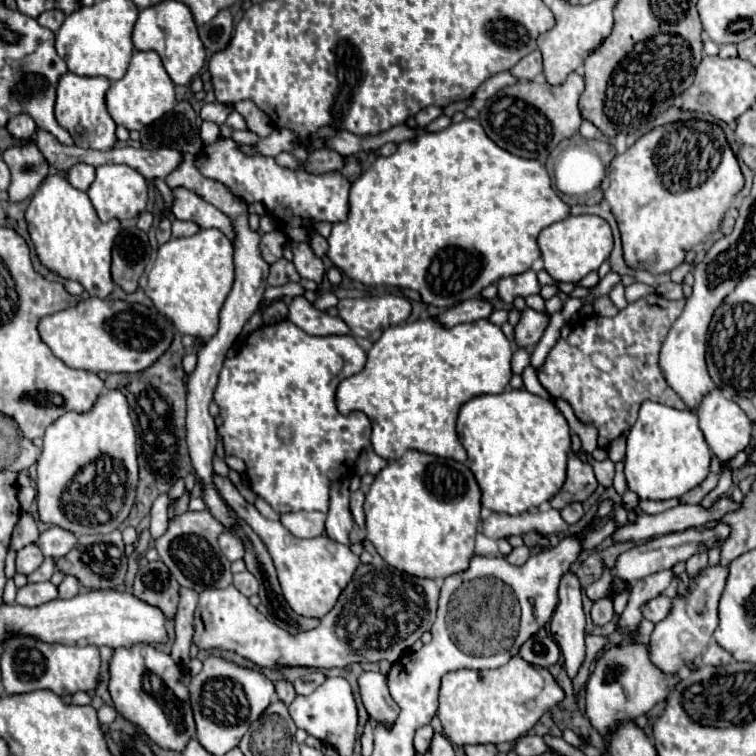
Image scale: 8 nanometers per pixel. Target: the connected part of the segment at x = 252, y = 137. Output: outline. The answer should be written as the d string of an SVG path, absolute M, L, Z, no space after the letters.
M246 129L246 131L234 131L232 139L236 143L242 143L242 145L258 145L258 141L260 141L260 137L254 131L250 131L250 129Z

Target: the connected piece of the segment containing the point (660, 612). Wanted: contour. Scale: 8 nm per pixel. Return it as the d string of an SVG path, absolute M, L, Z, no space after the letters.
M660 595L660 597L656 597L654 601L650 601L648 605L644 605L642 611L644 611L644 617L646 617L648 621L660 623L660 621L666 619L668 613L672 611L672 599L666 597L666 595Z

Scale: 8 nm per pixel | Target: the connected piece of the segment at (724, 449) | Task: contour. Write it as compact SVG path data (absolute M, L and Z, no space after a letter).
M718 389L708 393L698 407L700 431L710 451L720 461L730 461L750 443L752 423L746 413L730 399L724 399Z

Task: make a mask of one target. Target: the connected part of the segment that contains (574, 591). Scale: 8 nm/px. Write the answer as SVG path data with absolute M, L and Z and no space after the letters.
M566 573L562 577L558 597L560 601L550 621L550 633L564 655L564 669L568 677L574 679L586 659L586 645L584 645L586 615L582 611L582 587L576 575Z

